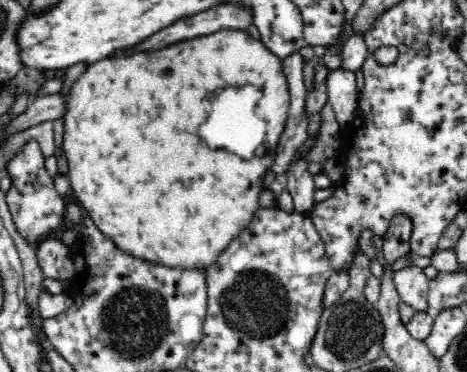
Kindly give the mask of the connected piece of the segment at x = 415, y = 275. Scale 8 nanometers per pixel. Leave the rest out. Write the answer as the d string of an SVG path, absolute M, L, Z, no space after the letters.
M408 265L396 270L394 283L401 302L415 311L430 311L428 304L429 281L422 268Z

